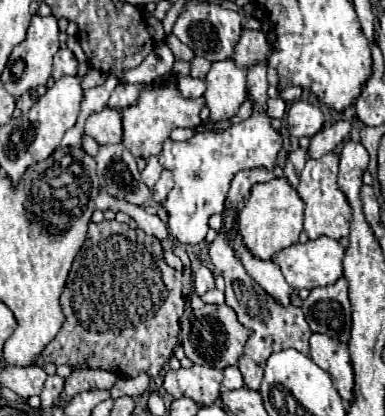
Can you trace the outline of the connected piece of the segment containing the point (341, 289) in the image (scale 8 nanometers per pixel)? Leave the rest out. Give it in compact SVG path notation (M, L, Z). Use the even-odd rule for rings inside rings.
M340 278L334 286L314 288L304 300L304 316L312 332L320 332L340 342L350 340L350 300L348 300L348 282Z

